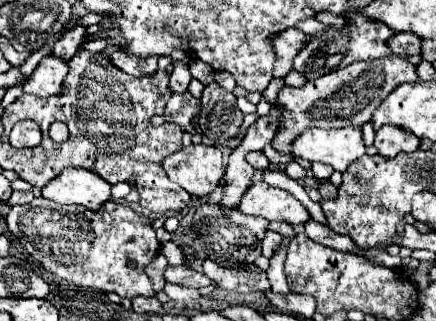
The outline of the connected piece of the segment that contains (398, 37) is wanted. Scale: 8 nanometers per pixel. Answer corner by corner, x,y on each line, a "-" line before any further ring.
394,34
388,40
388,46
394,54
420,54
420,38
416,34

